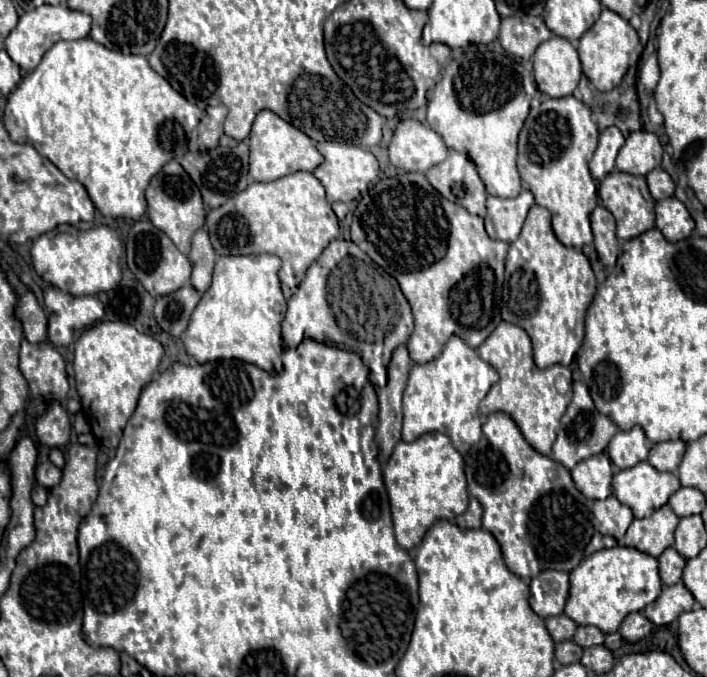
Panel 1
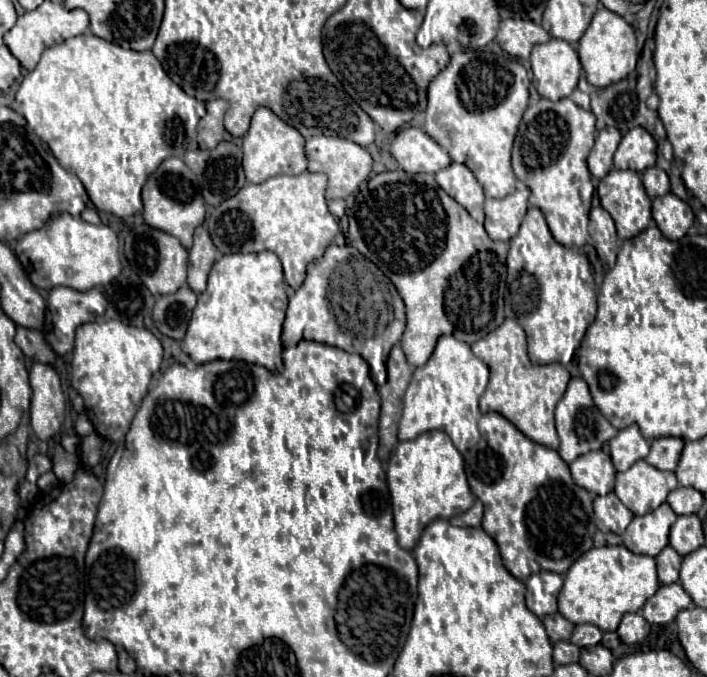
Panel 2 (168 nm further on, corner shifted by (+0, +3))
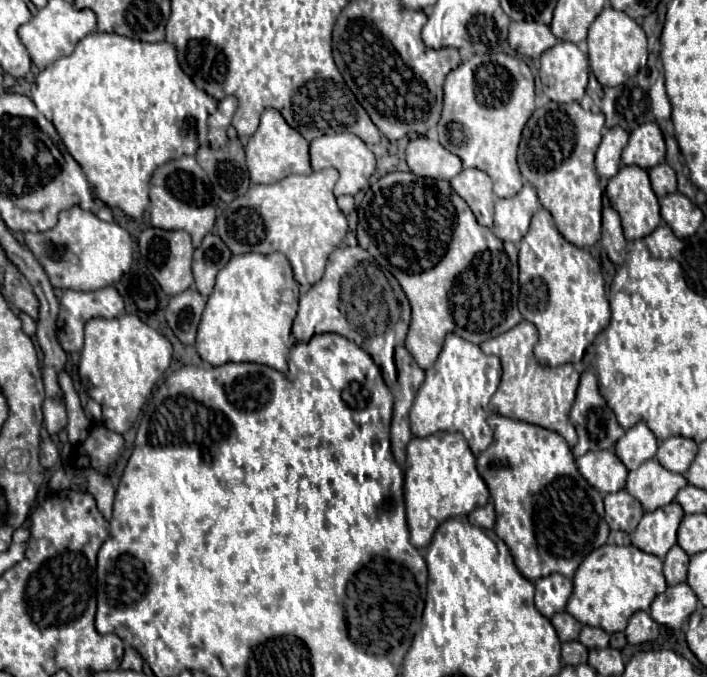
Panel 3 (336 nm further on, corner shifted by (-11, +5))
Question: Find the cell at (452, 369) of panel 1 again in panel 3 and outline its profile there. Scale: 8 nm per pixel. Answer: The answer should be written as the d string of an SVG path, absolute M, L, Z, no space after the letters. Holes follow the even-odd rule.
M447 334L443 350L433 368L435 370L425 372L423 388L417 390L415 402L411 406L409 418L413 436L431 436L439 430L461 432L471 452L475 456L481 454L493 442L493 432L487 426L487 406L491 398L491 390L487 388L499 386L499 378L489 378L491 368L497 368L501 376L499 360L495 356L483 354L483 350L477 344L471 344L455 334Z

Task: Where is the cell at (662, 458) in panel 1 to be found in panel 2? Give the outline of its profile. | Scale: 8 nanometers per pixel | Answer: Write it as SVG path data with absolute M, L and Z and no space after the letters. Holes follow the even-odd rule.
M656 438L656 442L652 442L650 446L646 462L656 466L658 470L676 470L682 448L684 448L682 438Z

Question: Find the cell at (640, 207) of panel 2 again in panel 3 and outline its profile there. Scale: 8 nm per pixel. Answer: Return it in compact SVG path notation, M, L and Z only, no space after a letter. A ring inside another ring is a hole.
M621 166L621 170L609 180L605 192L607 192L607 198L609 198L611 206L621 216L621 226L623 226L623 232L625 232L627 240L639 240L639 238L651 234L659 226L659 222L661 222L659 202L657 202L657 196L653 192L653 188L651 188L647 170L635 168L635 166Z

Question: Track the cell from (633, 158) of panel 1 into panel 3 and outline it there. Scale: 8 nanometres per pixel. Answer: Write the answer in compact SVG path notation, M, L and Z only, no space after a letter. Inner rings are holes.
M647 122L637 126L629 134L629 144L623 150L623 164L635 164L639 168L653 168L665 160L665 142L659 126Z

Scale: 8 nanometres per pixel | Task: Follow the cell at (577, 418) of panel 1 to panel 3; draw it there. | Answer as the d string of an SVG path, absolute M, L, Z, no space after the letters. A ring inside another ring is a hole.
M587 368L583 374L581 374L581 382L579 382L579 388L577 388L577 398L575 398L575 404L571 408L571 424L575 426L577 430L577 436L579 436L579 442L577 446L573 448L573 452L577 456L581 456L583 452L589 452L589 450L613 450L615 442L623 436L623 428L619 426L619 422L615 420L615 414L613 410L607 406L607 402L603 400L603 396L599 394L599 388L597 388L597 376L591 368Z

